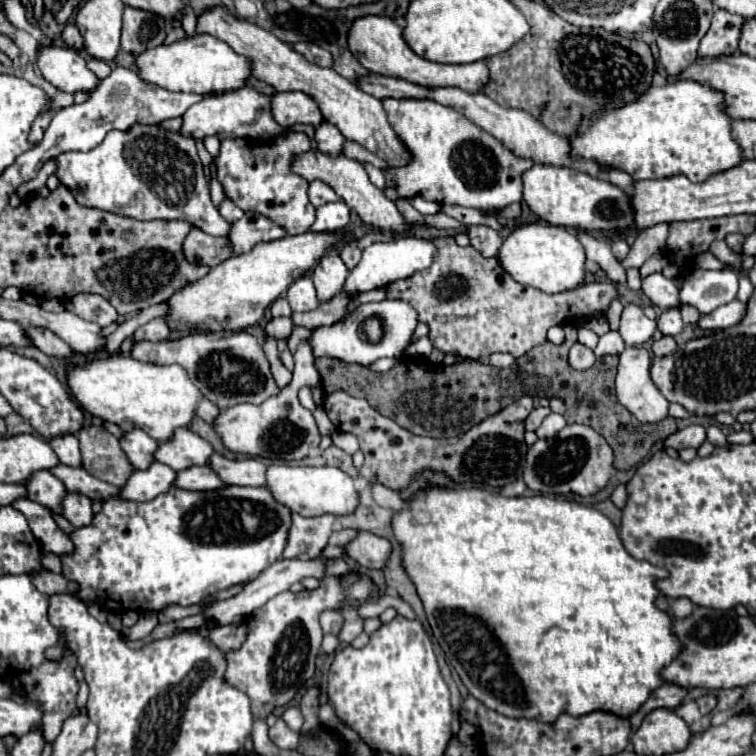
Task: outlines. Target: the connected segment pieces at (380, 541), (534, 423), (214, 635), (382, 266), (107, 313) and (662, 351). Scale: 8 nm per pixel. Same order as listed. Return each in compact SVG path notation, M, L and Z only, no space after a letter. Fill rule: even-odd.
M360 532L358 538L348 544L346 554L364 568L384 568L392 554L392 544L372 532Z
M534 408L534 410L530 412L530 416L526 418L526 430L536 430L548 414L550 414L548 408Z
M234 622L226 626L218 626L210 632L210 640L222 650L238 650L246 640L246 622Z
M396 238L392 242L378 242L378 244L372 244L370 248L366 248L362 252L362 260L360 264L348 274L346 278L346 284L344 284L344 292L352 292L352 294L360 294L360 292L366 292L366 290L374 290L374 288L380 288L380 286L386 286L394 280L400 280L400 278L408 278L412 276L414 272L418 270L426 270L430 264L432 264L432 258L436 254L436 246L432 240L418 240L418 238Z
M76 294L66 302L66 310L100 326L110 326L120 316L114 306L110 306L110 302L98 294Z
M662 336L660 340L656 340L656 342L652 344L654 356L668 356L668 354L672 354L676 348L678 348L678 346L676 346L676 340L674 340L672 336Z

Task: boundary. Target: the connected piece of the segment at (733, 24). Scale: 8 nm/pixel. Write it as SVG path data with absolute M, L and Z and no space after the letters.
M716 10L712 16L712 26L700 42L698 58L720 58L736 52L742 24L742 16L730 14L726 10Z

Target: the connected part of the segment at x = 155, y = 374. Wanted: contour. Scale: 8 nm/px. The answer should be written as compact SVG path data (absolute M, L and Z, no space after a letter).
M108 356L96 362L86 362L86 366L74 368L68 372L68 386L74 396L74 400L92 416L100 416L106 422L118 424L124 432L130 430L146 430L154 440L158 442L168 442L174 436L176 428L188 428L196 416L198 404L204 400L204 394L190 382L186 370L178 364L172 366L156 366L156 364L146 364L138 362L132 356Z

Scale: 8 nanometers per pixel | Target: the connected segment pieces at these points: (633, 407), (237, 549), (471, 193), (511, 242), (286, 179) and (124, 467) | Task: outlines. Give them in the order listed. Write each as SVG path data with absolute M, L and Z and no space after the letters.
M626 346L620 354L618 374L616 374L616 396L622 406L626 406L640 422L660 422L668 416L668 400L660 394L650 378L650 354L646 348Z
M226 486L214 492L172 488L144 504L110 498L102 504L100 514L94 516L90 526L70 534L76 550L62 556L62 574L80 584L80 592L74 596L82 602L94 602L116 612L160 612L168 604L192 606L214 590L252 582L264 568L274 564L286 548L290 518L292 512L276 502L266 486Z
M382 98L394 132L412 152L412 162L404 168L384 172L384 194L390 200L422 196L436 204L460 204L476 210L500 210L522 200L522 174L534 166L526 158L516 158L504 144L480 126L466 120L454 108L430 98Z
M544 222L526 224L516 228L498 252L498 260L502 268L520 284L538 288L548 294L558 294L566 290L574 290L584 284L586 278L586 254L584 246L570 230L562 226L552 226Z
M284 130L282 136L270 142L254 142L254 138L226 138L220 140L220 152L214 158L216 178L240 210L256 212L282 226L288 236L308 232L314 224L316 208L308 200L308 180L292 172L294 154L312 148L312 140L304 132Z
M88 426L80 430L78 440L82 450L82 462L84 462L82 466L92 476L110 482L118 488L122 488L128 482L130 474L134 472L134 466L130 466L130 460L120 448L118 438L114 438L104 428Z

